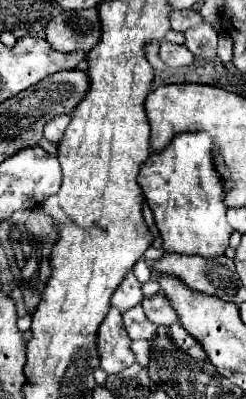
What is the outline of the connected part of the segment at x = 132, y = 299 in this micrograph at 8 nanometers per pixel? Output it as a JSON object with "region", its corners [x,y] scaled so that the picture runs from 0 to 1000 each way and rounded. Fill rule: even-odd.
{"region":[[[524,679],[508,689],[508,699],[492,704],[492,714],[476,719],[476,729],[451,744],[451,764],[476,769],[484,779],[516,779],[533,769],[549,769],[557,759],[581,754],[581,734],[573,734],[573,709],[549,699],[541,679]]]}

